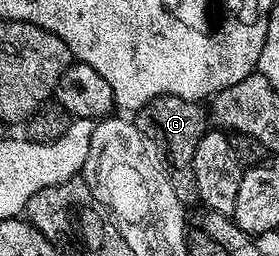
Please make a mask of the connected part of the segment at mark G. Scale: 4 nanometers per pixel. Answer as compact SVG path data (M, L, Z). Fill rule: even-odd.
M157 96L149 100L143 108L136 110L133 122L137 130L149 133L163 171L181 204L186 207L191 207L193 203L195 205L200 197L195 183L193 161L195 148L209 129L206 108L200 102L179 99L178 96Z

